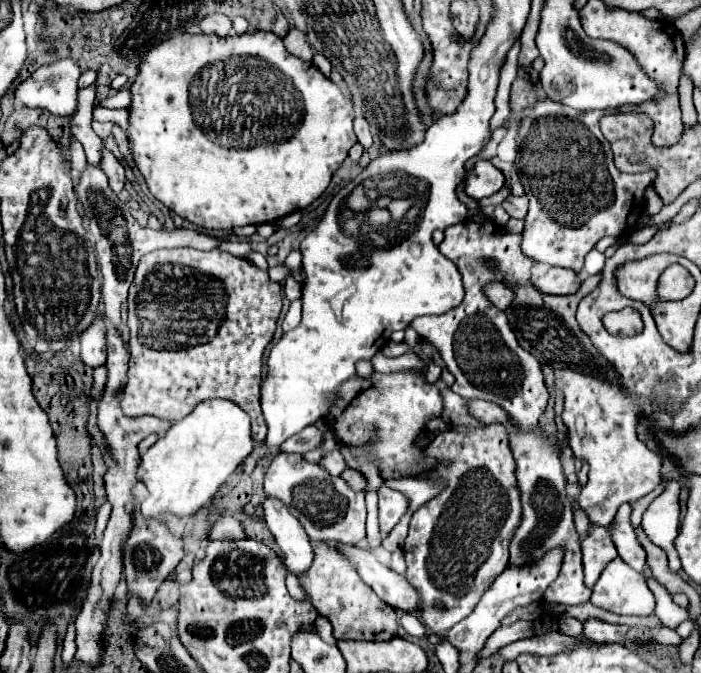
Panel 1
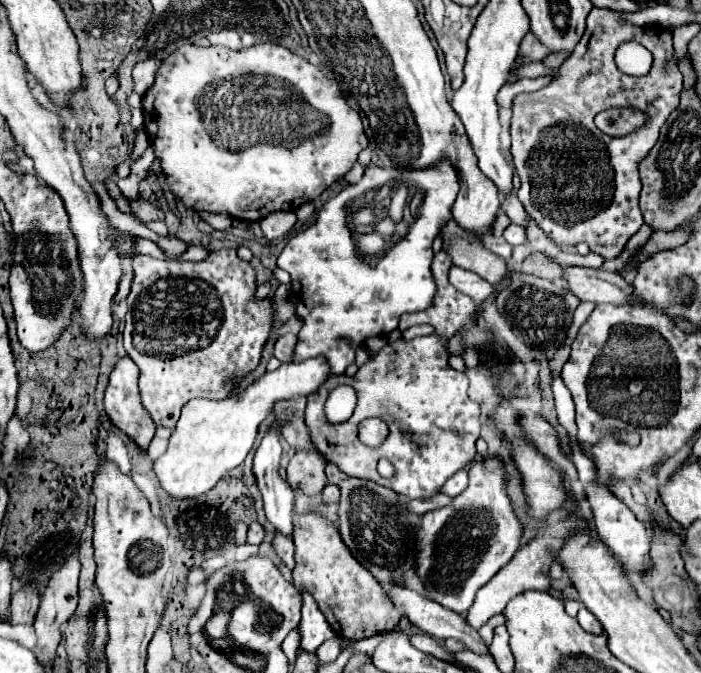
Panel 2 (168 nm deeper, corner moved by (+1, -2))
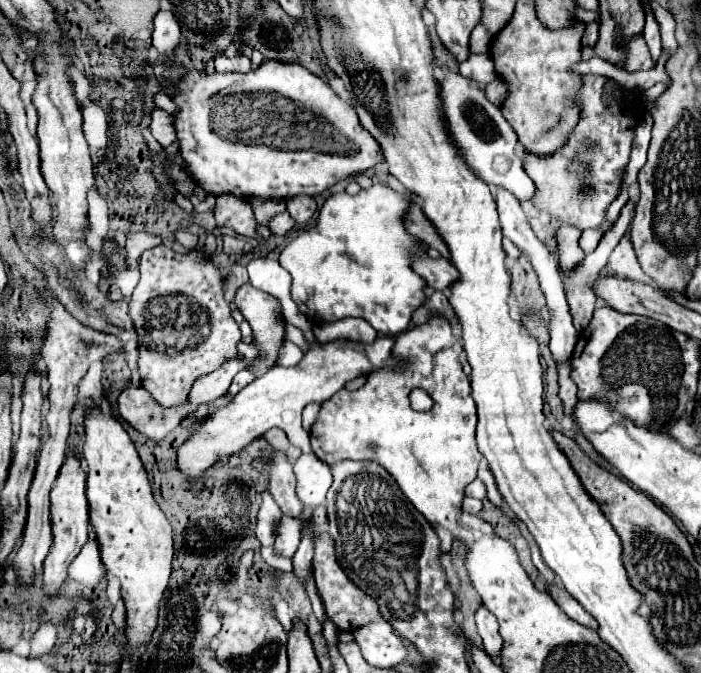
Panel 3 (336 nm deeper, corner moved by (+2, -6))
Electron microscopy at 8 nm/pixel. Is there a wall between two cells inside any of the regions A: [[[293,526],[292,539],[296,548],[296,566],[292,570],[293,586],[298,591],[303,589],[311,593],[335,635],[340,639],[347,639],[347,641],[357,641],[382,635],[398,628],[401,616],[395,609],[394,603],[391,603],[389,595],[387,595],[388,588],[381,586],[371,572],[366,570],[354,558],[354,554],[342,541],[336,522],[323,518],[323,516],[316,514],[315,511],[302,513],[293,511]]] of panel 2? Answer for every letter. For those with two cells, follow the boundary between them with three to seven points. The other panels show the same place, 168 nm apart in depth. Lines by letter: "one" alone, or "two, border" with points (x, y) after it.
A: one

